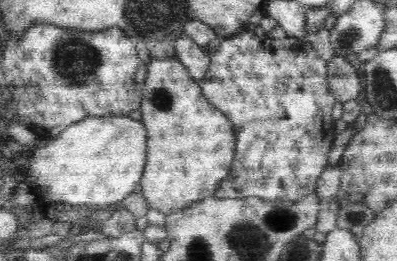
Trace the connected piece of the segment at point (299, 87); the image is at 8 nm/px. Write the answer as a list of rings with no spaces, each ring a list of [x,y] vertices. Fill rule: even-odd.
[[[249,30],[235,34],[230,38],[222,39],[216,50],[218,50],[216,53],[210,55],[211,60],[208,69],[198,84],[206,100],[232,122],[236,136],[236,157],[234,157],[234,161],[232,161],[229,174],[218,184],[213,196],[218,199],[259,197],[266,201],[282,199],[284,201],[295,202],[314,192],[320,175],[322,175],[322,172],[327,167],[327,157],[330,149],[332,149],[332,143],[334,143],[334,137],[336,135],[335,121],[332,118],[332,111],[336,101],[328,85],[327,61],[312,49],[311,44],[307,40],[296,39],[294,37],[286,37],[285,39],[260,38],[255,35],[254,31]]]

